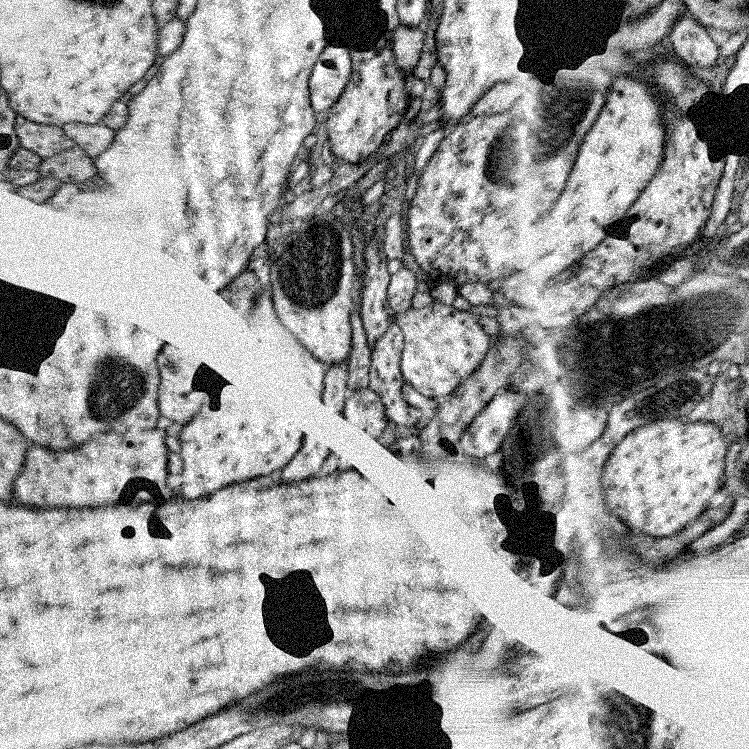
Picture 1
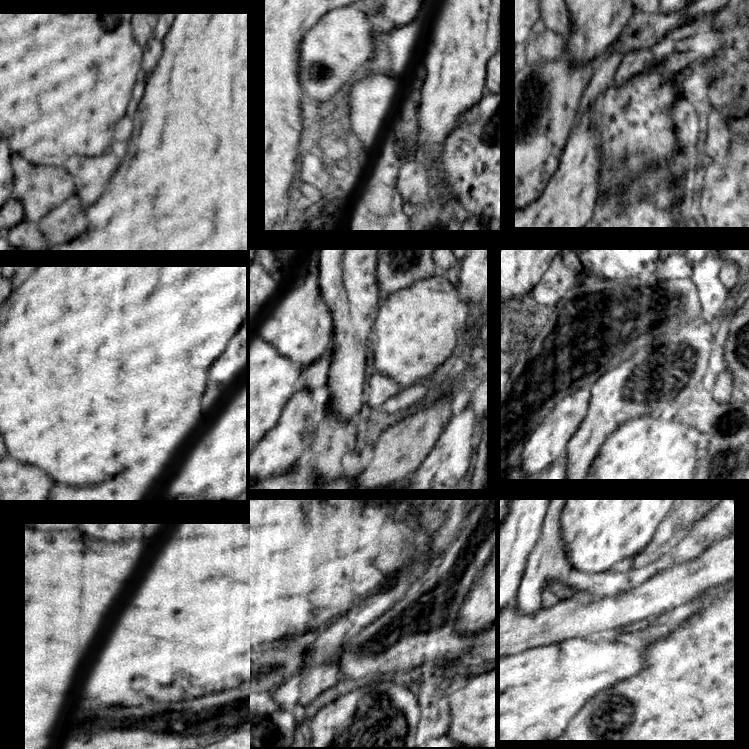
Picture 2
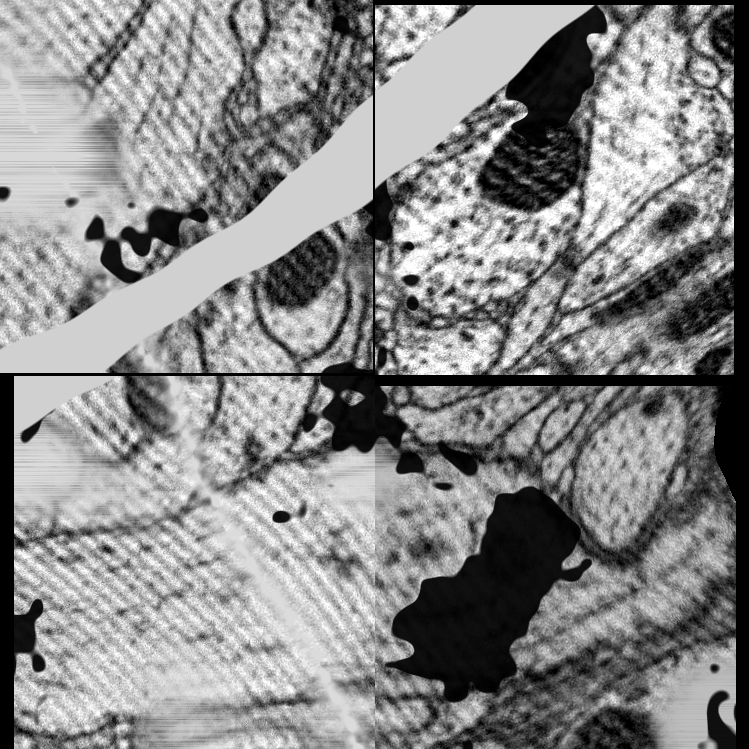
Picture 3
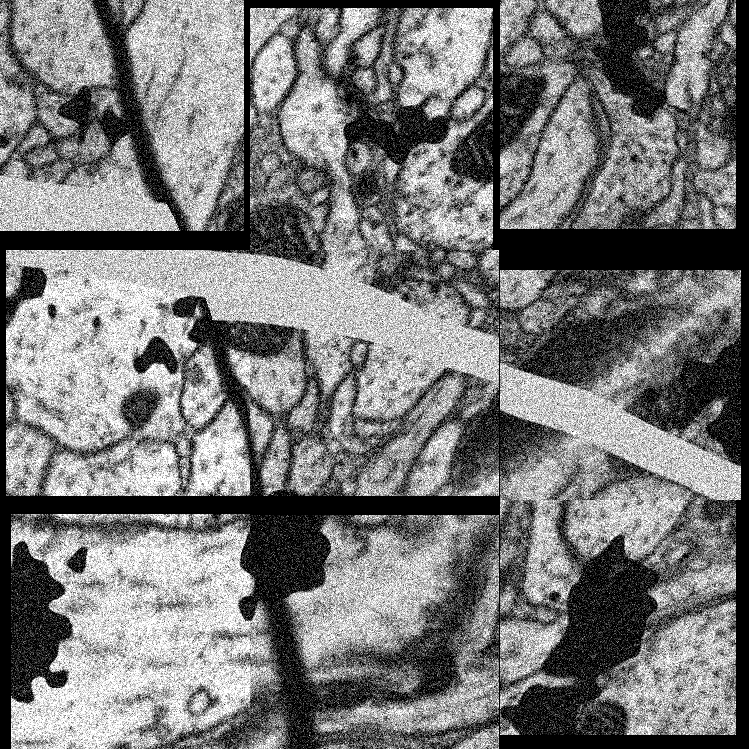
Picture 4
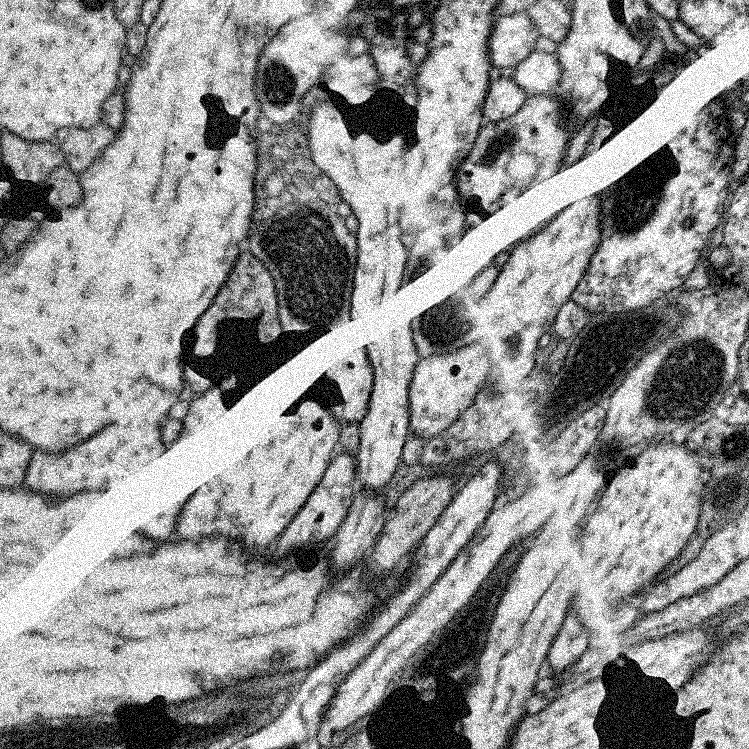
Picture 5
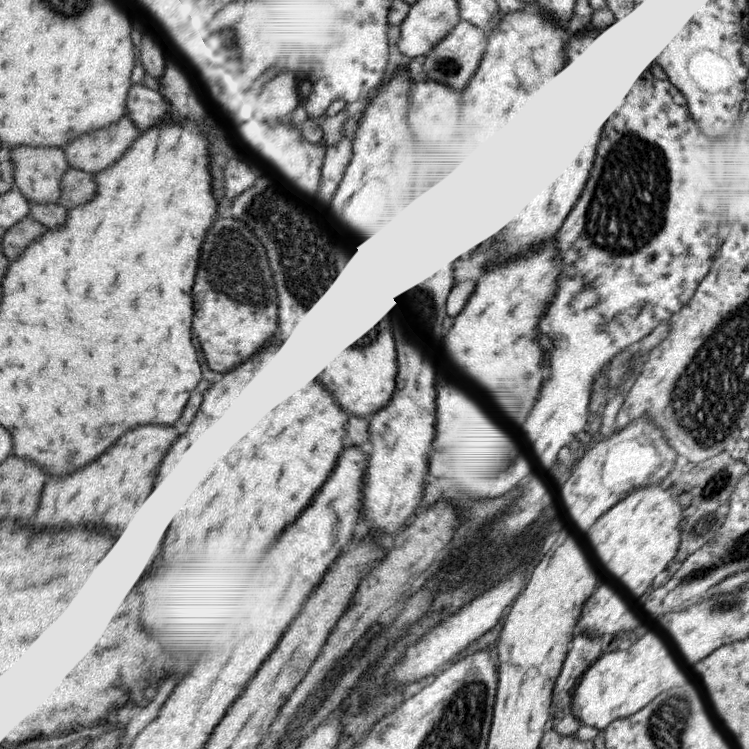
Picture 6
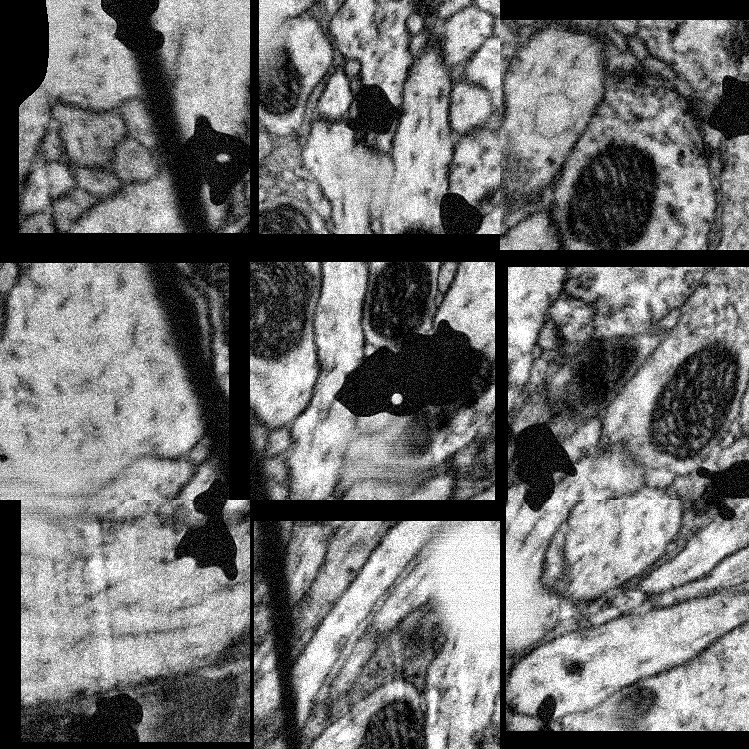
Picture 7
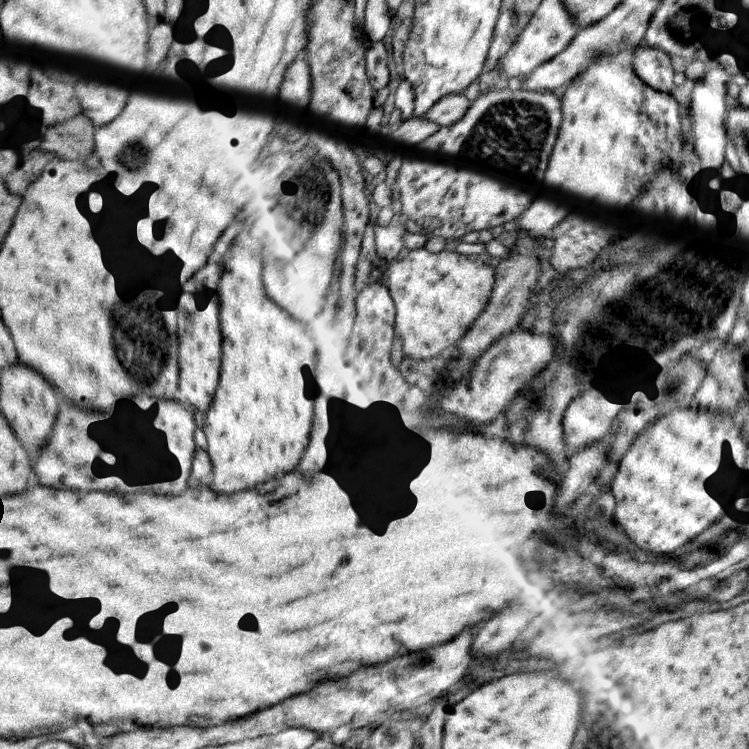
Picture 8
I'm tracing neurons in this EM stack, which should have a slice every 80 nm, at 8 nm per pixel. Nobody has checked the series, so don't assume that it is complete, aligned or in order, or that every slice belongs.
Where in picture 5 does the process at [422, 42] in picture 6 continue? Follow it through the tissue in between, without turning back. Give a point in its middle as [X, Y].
[515, 40]

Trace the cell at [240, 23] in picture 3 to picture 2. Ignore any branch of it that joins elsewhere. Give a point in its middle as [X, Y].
[340, 49]

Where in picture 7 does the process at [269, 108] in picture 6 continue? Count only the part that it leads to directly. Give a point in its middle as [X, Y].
[337, 99]

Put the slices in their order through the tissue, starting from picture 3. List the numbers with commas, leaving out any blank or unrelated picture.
3, 8, 1, 4, 2, 5, 7, 6

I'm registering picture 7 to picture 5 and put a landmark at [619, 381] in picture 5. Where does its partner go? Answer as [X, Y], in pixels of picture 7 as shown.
[615, 406]

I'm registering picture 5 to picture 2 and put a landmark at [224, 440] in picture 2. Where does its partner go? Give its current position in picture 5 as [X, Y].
[275, 462]

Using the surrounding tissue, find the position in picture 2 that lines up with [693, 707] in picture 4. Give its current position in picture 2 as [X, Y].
[707, 702]

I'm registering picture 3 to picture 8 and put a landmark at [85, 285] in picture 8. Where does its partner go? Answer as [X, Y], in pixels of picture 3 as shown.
[51, 295]

